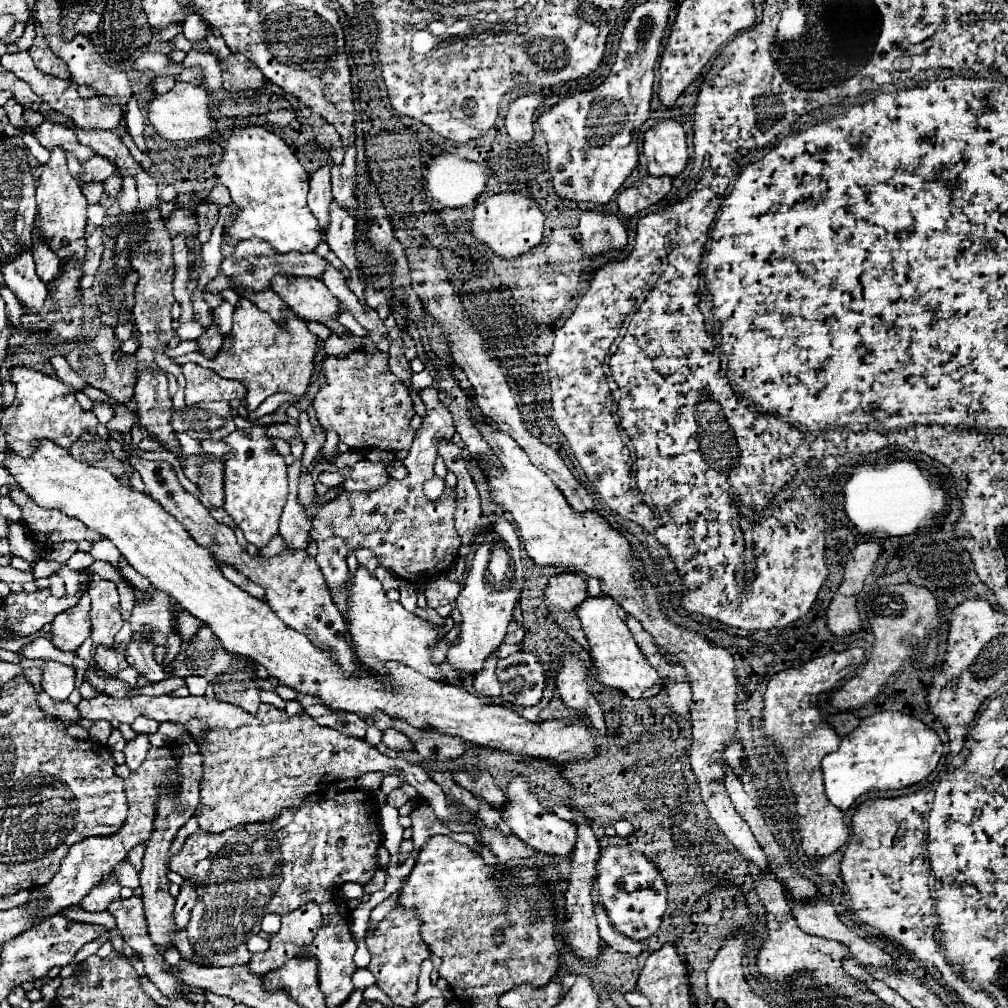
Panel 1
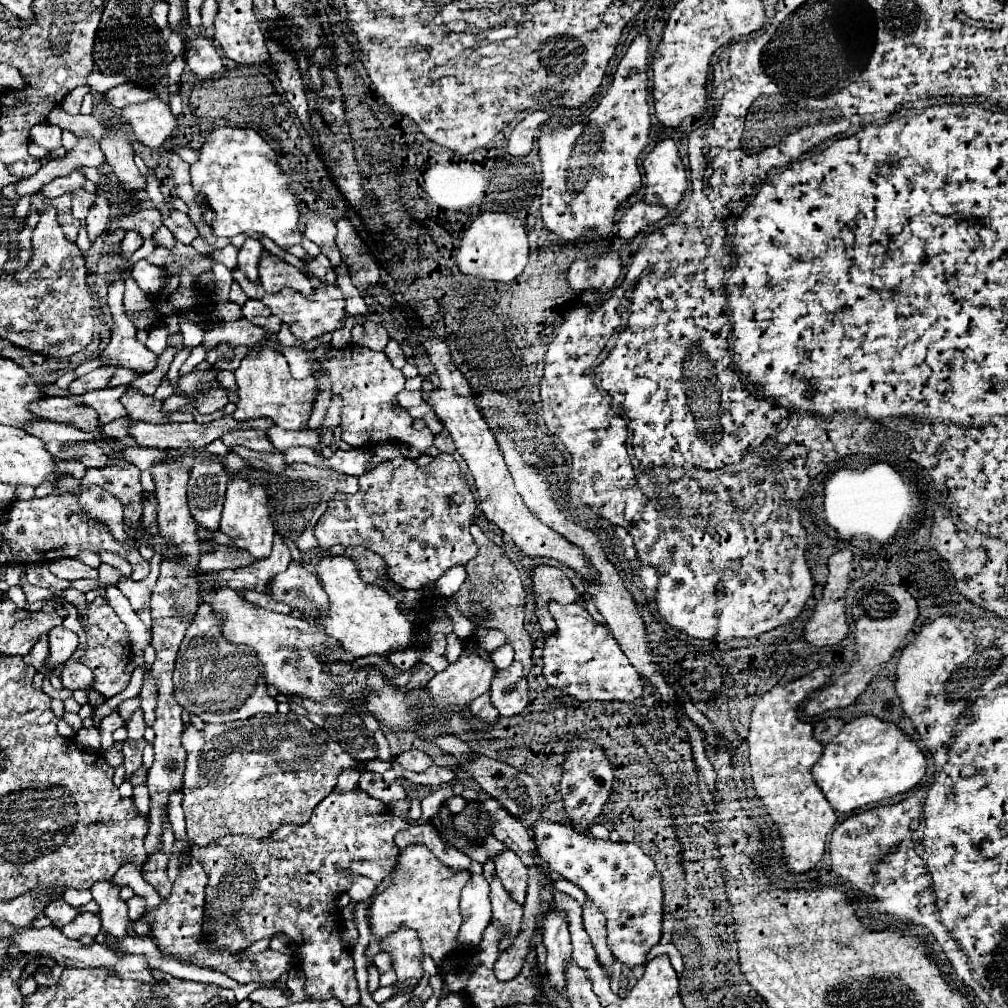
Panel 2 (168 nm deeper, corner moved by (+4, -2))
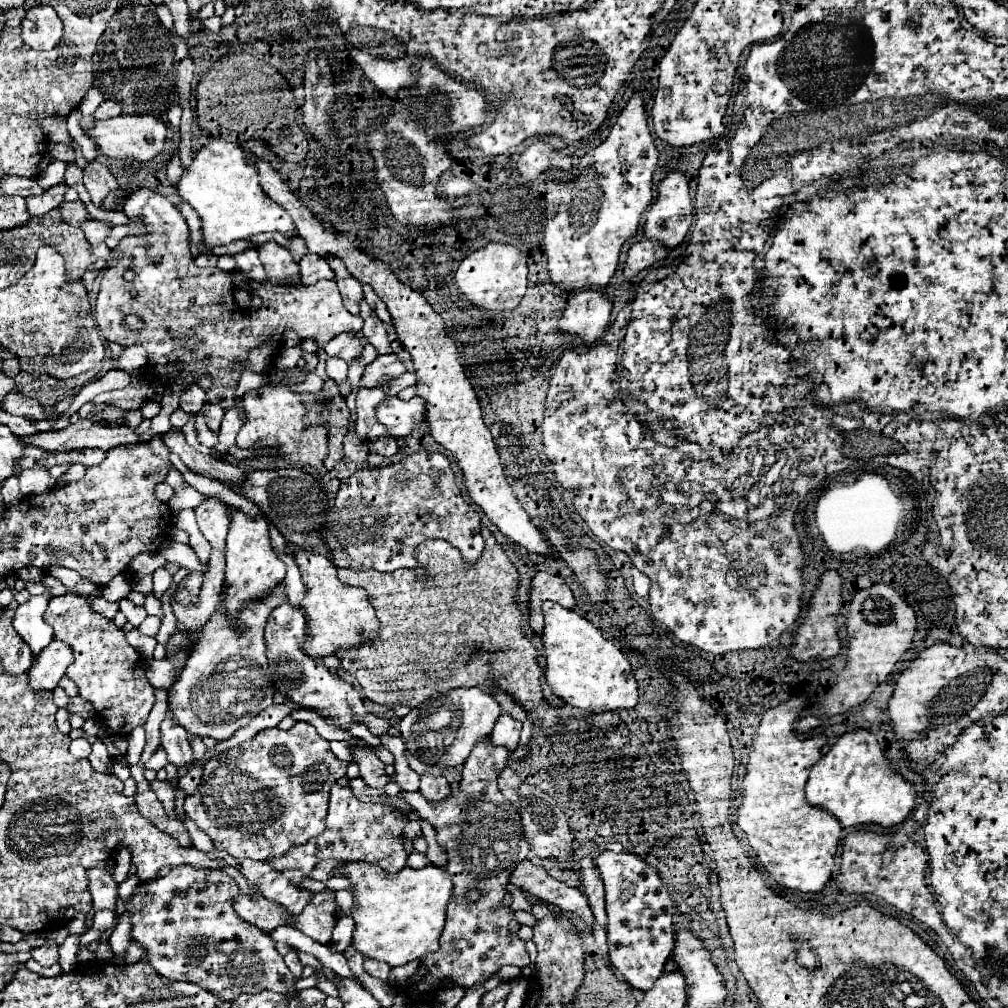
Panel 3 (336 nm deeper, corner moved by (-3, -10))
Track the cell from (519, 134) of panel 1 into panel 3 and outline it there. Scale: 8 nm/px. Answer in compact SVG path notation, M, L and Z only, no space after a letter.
M535 141L533 145L529 145L519 155L519 163L517 163L521 177L527 181L537 179L543 171L547 171L551 167L559 167L563 171L569 171L571 159L567 159L561 151L553 149L551 143L547 143L547 141Z

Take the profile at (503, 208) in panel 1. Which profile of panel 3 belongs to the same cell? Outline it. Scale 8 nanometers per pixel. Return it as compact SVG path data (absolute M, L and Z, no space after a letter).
M489 241L481 249L469 253L457 273L455 281L459 285L459 291L473 303L483 309L493 309L493 311L509 311L519 305L519 301L525 295L527 289L527 259L525 253L519 251L515 245L509 243L497 243Z

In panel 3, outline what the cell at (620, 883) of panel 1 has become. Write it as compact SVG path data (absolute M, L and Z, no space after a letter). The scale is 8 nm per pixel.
M599 851L593 861L605 885L609 961L631 987L647 991L663 973L673 951L673 901L657 871L639 855Z

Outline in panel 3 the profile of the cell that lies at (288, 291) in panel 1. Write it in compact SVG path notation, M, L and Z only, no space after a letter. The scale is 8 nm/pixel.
M275 241L263 243L259 249L259 259L267 271L267 281L269 283L279 283L279 285L299 285L299 265L291 257L291 253L277 245Z

